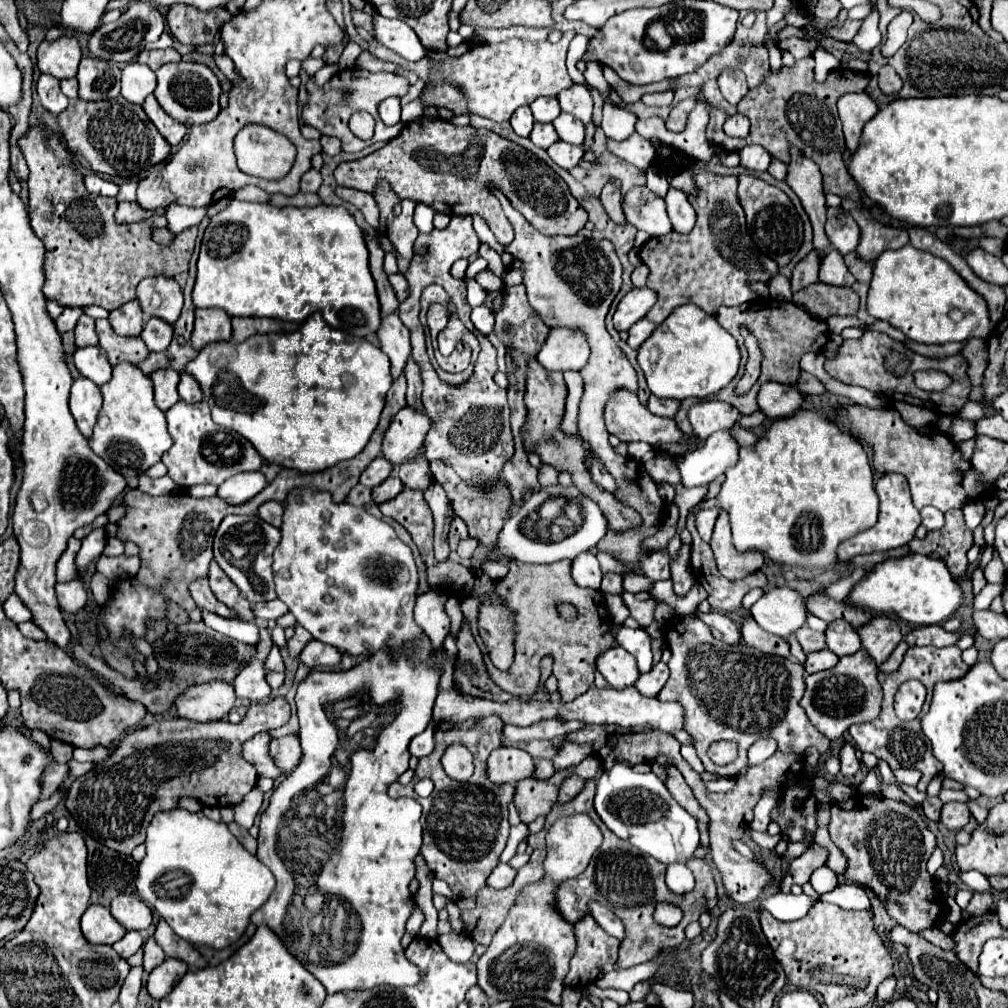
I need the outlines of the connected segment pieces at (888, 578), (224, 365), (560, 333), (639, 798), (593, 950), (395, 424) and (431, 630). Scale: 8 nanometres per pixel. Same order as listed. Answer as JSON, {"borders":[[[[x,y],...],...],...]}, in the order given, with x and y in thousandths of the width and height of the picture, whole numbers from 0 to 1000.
{"borders":[[[[902,549],[868,561],[858,574],[846,580],[836,598],[860,602],[870,608],[888,608],[896,616],[908,620],[930,620],[947,610],[953,596],[953,582],[943,574],[936,557],[914,549]]],[[[313,311],[313,313],[307,313],[301,322],[291,328],[291,330],[263,330],[263,332],[251,332],[247,334],[245,338],[241,340],[231,340],[231,338],[223,338],[223,340],[209,340],[205,344],[201,344],[193,356],[189,356],[186,362],[184,362],[184,370],[191,372],[193,378],[197,380],[199,388],[201,388],[201,394],[203,398],[207,400],[209,404],[209,412],[213,416],[215,422],[221,422],[221,424],[229,424],[231,428],[235,428],[237,432],[241,432],[243,436],[247,436],[251,439],[251,443],[257,447],[257,451],[261,455],[265,455],[267,459],[275,459],[279,463],[287,463],[287,465],[297,465],[301,469],[309,469],[309,467],[320,467],[324,463],[330,463],[332,459],[336,457],[344,457],[344,455],[350,455],[352,451],[356,451],[360,447],[360,443],[364,441],[368,430],[372,428],[374,420],[376,420],[376,412],[380,408],[380,402],[382,402],[382,392],[388,384],[388,360],[384,356],[384,352],[368,342],[364,336],[360,334],[350,334],[350,332],[344,332],[342,328],[336,328],[336,326],[330,326],[322,320],[322,316]]],[[[547,326],[543,340],[539,340],[533,358],[537,364],[547,368],[576,368],[584,356],[584,342],[578,336],[578,330],[566,326]]],[[[612,757],[606,765],[600,765],[592,775],[590,805],[610,828],[622,832],[636,846],[646,848],[658,858],[680,858],[695,840],[691,813],[668,793],[668,789],[648,765],[632,767],[620,757]]],[[[580,908],[570,916],[570,932],[572,932],[572,941],[566,951],[566,961],[561,969],[561,977],[584,977],[588,975],[596,959],[600,955],[610,955],[612,953],[612,941],[614,941],[614,932],[602,928],[586,908]]],[[[402,404],[392,412],[380,434],[380,453],[388,461],[402,459],[414,451],[424,428],[426,414],[422,410],[410,408],[408,404]]],[[[428,584],[414,592],[412,600],[412,618],[422,626],[422,630],[432,640],[439,640],[443,628],[445,628],[445,612],[439,604],[443,590],[436,588],[438,584]]]]}

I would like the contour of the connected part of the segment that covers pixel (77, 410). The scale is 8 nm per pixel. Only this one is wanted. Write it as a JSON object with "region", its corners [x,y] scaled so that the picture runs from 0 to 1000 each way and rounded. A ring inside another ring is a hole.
{"region":[[[76,374],[72,378],[68,406],[70,406],[70,412],[74,414],[76,426],[86,436],[92,432],[92,422],[94,422],[96,410],[100,406],[100,400],[102,400],[100,388],[92,378],[88,378],[84,374]]]}

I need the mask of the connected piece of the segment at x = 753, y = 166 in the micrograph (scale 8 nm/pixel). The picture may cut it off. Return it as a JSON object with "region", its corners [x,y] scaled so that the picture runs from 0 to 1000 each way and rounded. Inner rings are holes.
{"region":[[[739,144],[733,150],[733,156],[735,156],[735,166],[743,170],[761,170],[765,160],[765,154],[753,144]]]}

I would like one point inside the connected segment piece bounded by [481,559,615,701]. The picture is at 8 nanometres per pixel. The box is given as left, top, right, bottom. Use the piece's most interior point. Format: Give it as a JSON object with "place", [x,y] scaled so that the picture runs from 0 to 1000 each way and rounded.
{"place":[527,587]}

